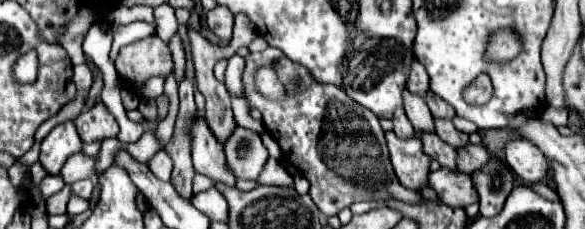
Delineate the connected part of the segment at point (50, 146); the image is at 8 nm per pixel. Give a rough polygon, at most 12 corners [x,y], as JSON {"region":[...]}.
{"region":[[72,120],[42,140],[40,164],[58,174],[70,154],[82,150]]}

